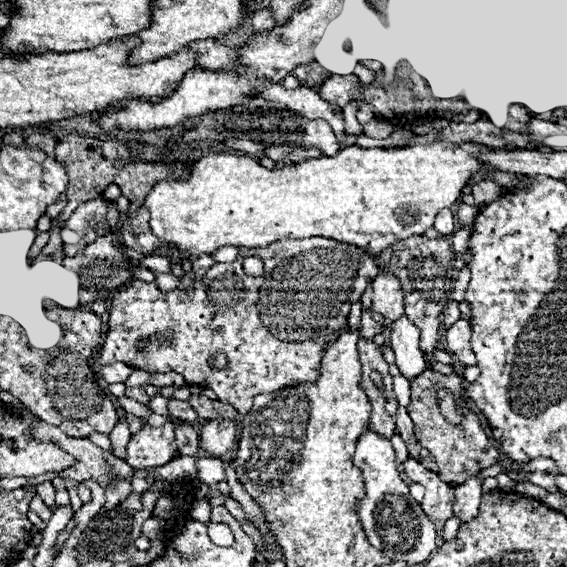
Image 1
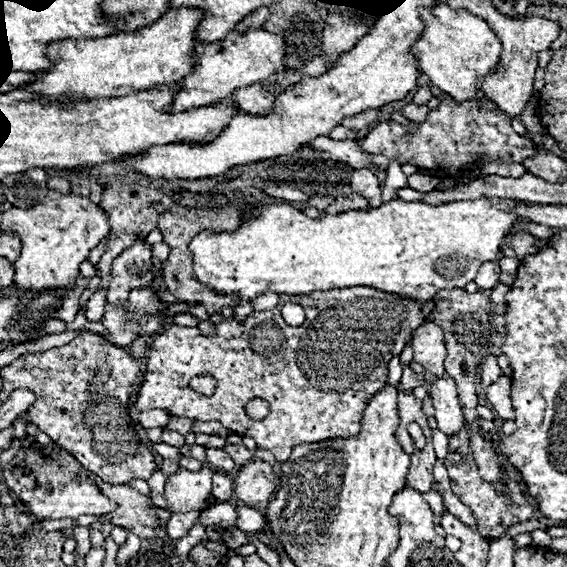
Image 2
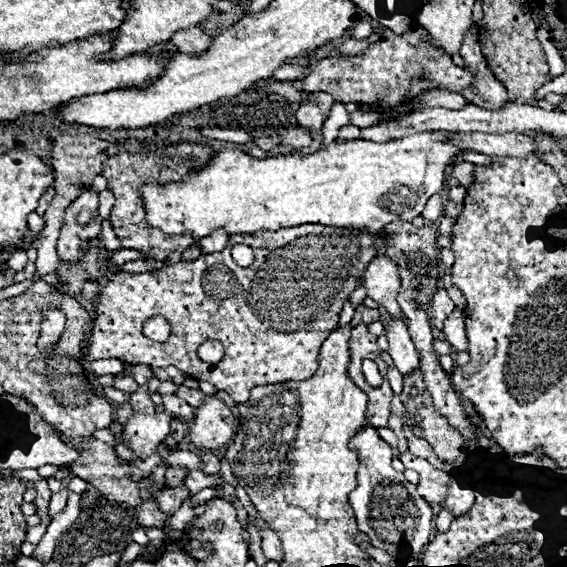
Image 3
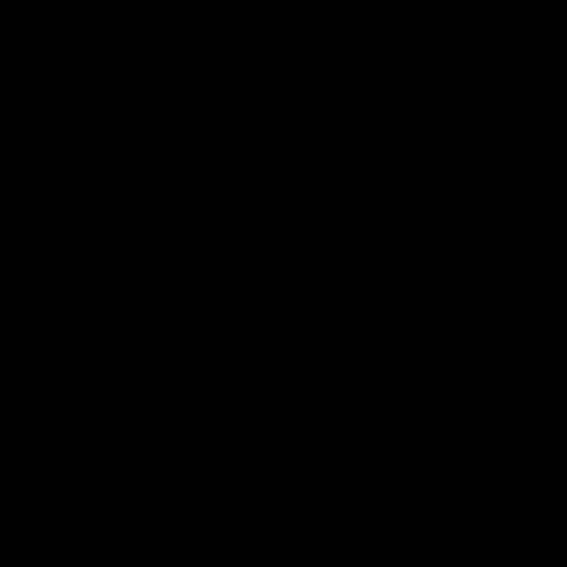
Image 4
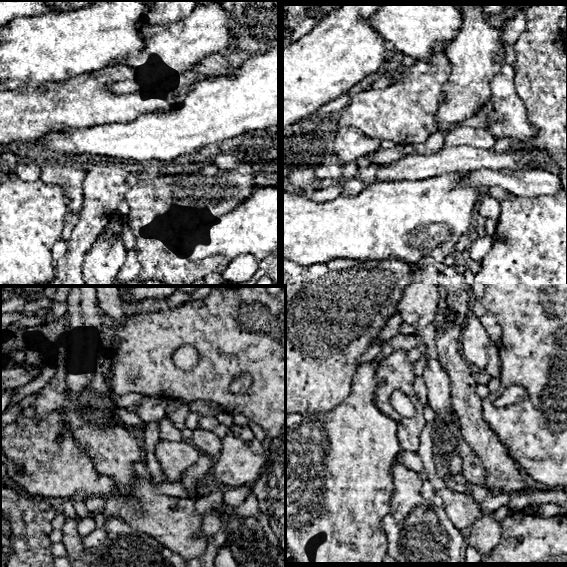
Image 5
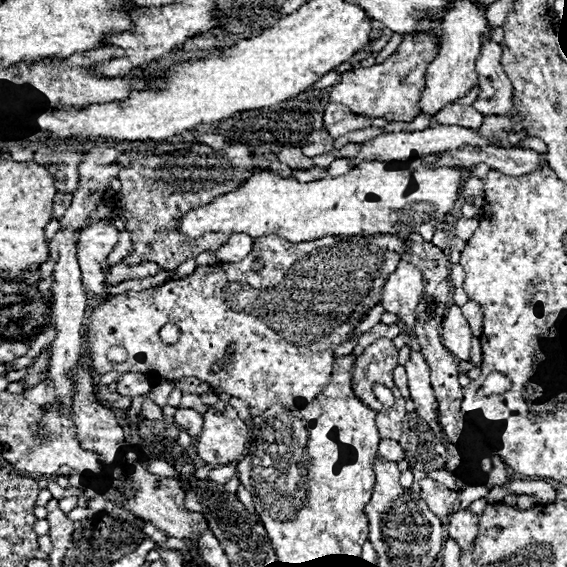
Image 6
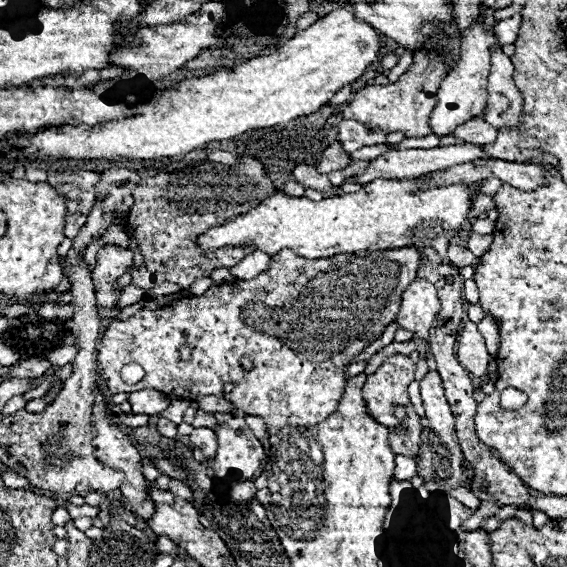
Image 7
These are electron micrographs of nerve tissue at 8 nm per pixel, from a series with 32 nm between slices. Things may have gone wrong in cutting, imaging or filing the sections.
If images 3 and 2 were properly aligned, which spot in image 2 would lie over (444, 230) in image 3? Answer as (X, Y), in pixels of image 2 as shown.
(495, 297)

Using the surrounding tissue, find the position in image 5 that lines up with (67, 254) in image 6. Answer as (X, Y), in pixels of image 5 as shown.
(74, 275)

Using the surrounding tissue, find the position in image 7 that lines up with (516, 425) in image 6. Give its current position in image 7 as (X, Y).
(532, 441)

